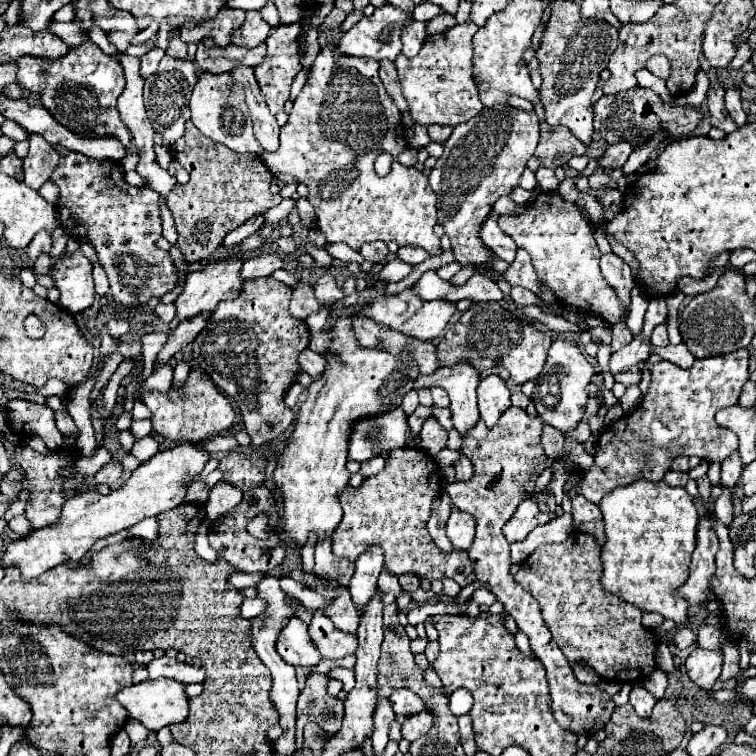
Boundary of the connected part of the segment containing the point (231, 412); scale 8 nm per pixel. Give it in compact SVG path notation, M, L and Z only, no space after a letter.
M190 370L182 388L172 386L170 392L144 392L142 402L154 414L154 422L152 422L154 430L172 442L208 440L208 438L228 430L236 418L236 410L232 408L228 398L200 370Z

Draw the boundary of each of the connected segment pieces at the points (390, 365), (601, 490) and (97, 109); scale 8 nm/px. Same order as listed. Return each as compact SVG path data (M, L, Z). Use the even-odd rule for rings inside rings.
M344 314L332 322L330 338L332 342L328 344L326 354L332 354L332 356L326 356L326 362L328 362L326 370L322 372L320 378L316 378L308 386L308 398L300 402L298 414L294 418L292 438L288 438L288 446L280 454L278 466L274 470L274 482L284 496L282 536L296 540L298 546L304 546L312 532L318 538L332 536L336 526L342 520L338 494L348 486L348 480L350 480L346 462L348 462L348 436L352 434L352 424L356 424L356 420L364 420L364 416L380 416L380 412L390 412L392 408L398 408L402 404L402 398L414 388L414 382L420 376L418 364L408 354L402 352L394 356L382 350L380 346L376 348L360 346L356 340L356 334L352 332L352 314Z
M736 350L730 354L722 354L722 356L712 356L712 358L702 358L696 360L692 364L692 368L684 370L676 364L670 362L658 362L658 364L650 364L648 366L652 378L650 378L650 388L646 390L640 406L628 414L622 416L620 420L616 420L610 428L606 426L604 432L598 438L598 448L596 448L596 456L594 456L594 464L588 470L578 472L580 480L576 482L576 486L570 488L570 496L584 496L590 502L598 504L602 500L604 494L612 492L616 486L628 486L640 478L644 480L652 480L652 482L660 482L664 478L664 474L670 470L672 460L676 456L698 456L700 460L708 460L708 462L722 462L724 458L728 458L732 452L736 452L738 448L738 440L736 434L730 432L728 428L722 428L716 424L714 416L720 408L726 406L734 406L738 404L738 396L742 386L746 384L750 372L748 372L748 350Z
M84 42L72 48L60 60L40 60L24 56L16 60L18 84L24 92L38 92L40 102L54 116L58 124L72 128L80 136L116 136L124 148L130 146L132 138L124 122L120 120L116 100L124 90L124 72L114 56L106 56L94 42Z

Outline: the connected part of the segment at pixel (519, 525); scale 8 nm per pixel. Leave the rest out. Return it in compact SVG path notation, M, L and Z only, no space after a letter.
M528 498L524 502L520 502L520 506L516 508L514 516L508 520L508 524L504 524L504 536L506 540L512 542L520 542L524 540L536 526L540 524L548 524L554 518L552 512L544 512L538 508L538 502L534 498Z

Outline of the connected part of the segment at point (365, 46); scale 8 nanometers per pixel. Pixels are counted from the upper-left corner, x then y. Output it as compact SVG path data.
M392 4L384 6L384 8L378 8L372 16L364 16L358 24L354 24L352 30L348 30L336 44L334 48L334 54L336 54L336 60L340 56L366 56L366 58L374 58L374 60L396 60L396 56L400 54L402 50L402 42L400 42L400 32L402 32L402 26L412 22L412 16L410 12L404 12L400 8L394 8Z

